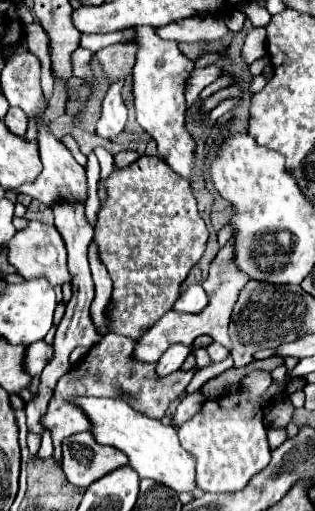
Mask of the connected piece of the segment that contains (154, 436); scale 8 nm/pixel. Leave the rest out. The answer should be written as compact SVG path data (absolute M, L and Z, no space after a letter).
M75 398L73 400L83 414L89 418L91 434L99 444L115 446L127 454L131 468L139 478L157 480L177 494L197 492L195 486L195 458L183 450L173 426L165 426L155 418L145 416L143 412L133 410L123 398Z

